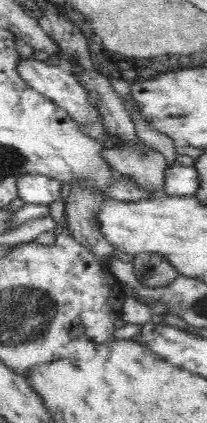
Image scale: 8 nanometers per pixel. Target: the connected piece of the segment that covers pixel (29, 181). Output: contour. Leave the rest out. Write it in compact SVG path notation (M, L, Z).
M43 175L21 176L17 180L19 199L27 204L51 204L61 198L62 185L59 180Z

